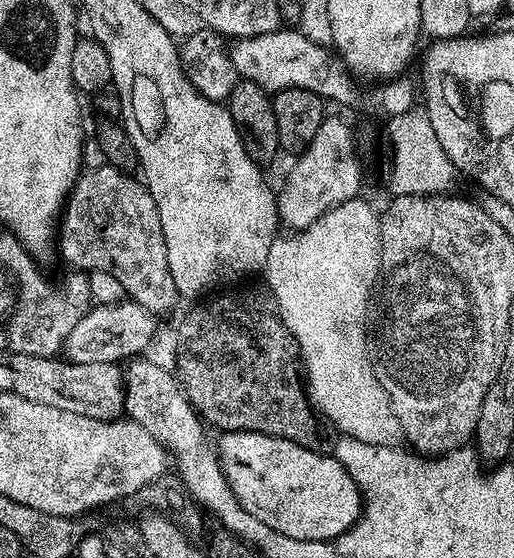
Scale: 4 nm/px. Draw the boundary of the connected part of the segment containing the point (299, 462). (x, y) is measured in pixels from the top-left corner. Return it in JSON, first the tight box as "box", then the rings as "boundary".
{"box":[258,436,361,541],"boundary":[[[259,436],[258,448],[267,450],[271,446],[271,492],[275,496],[259,496],[259,519],[283,536],[298,540],[334,541],[347,532],[358,519],[361,497],[348,472],[339,465],[334,455],[322,456],[322,451],[308,450],[299,444],[282,440],[276,436]]]}

